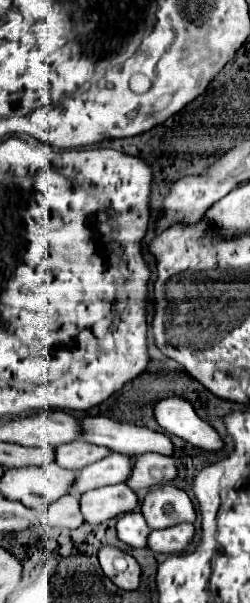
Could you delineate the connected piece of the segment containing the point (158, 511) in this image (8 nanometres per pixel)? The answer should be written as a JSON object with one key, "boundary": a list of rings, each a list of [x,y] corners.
{"boundary":[[[164,484],[152,488],[142,498],[142,516],[146,518],[150,528],[160,530],[178,522],[194,522],[196,510],[184,490]]]}

